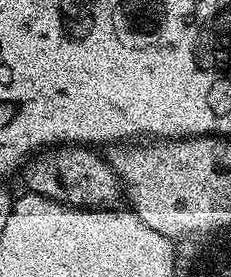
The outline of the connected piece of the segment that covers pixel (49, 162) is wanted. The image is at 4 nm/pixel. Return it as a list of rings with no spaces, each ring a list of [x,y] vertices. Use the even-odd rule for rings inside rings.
[[[61,145],[45,149],[23,166],[24,181],[33,193],[71,205],[74,209],[107,209],[121,200],[118,175],[95,148],[80,145]]]

